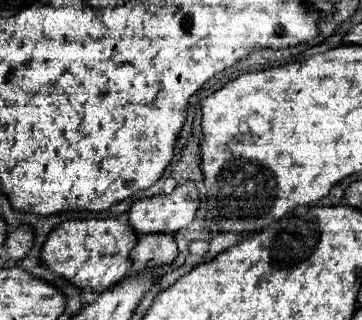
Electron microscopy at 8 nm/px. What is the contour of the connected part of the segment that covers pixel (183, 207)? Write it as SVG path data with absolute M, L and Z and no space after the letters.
M192 182L180 184L170 196L152 196L132 204L128 224L136 234L176 234L186 228L198 210L198 190Z

